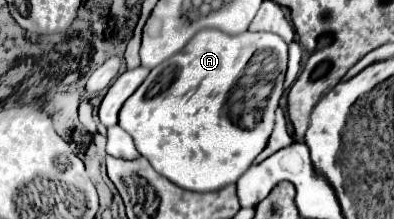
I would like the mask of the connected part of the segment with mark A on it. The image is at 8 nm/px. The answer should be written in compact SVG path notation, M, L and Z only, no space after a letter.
M202 29L178 55L172 55L172 59L154 67L122 105L118 125L134 139L138 153L178 187L190 191L218 191L236 183L266 147L266 139L274 127L274 111L282 97L286 69L280 65L280 89L272 89L262 121L254 123L252 129L242 129L232 123L226 103L226 93L230 93L242 77L254 55L254 47L258 51L254 41L258 41L258 37L250 31L228 35L220 29Z

